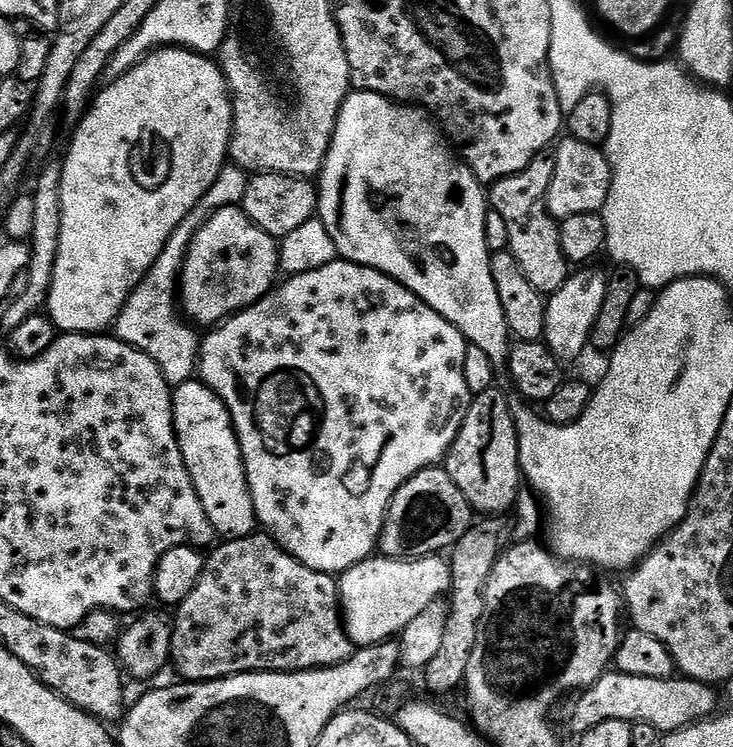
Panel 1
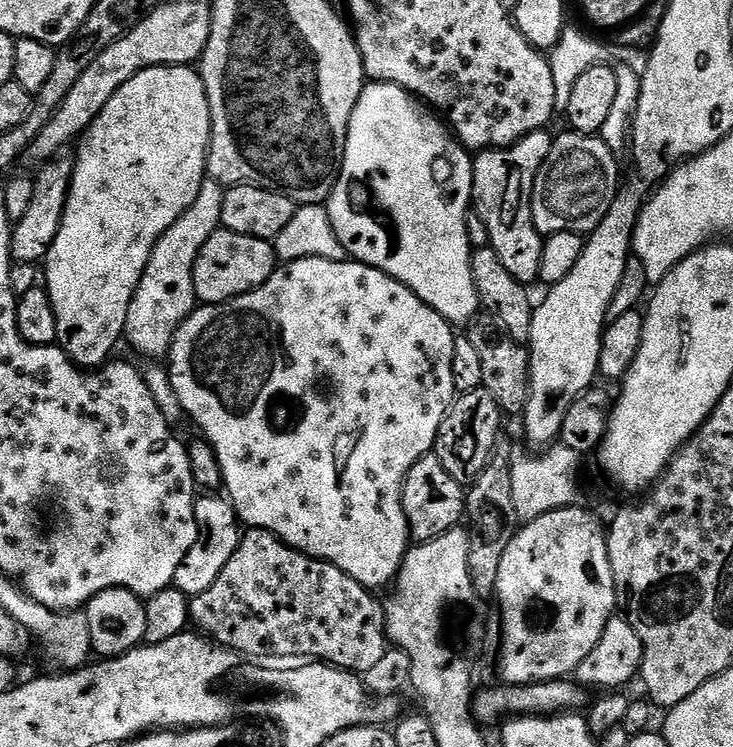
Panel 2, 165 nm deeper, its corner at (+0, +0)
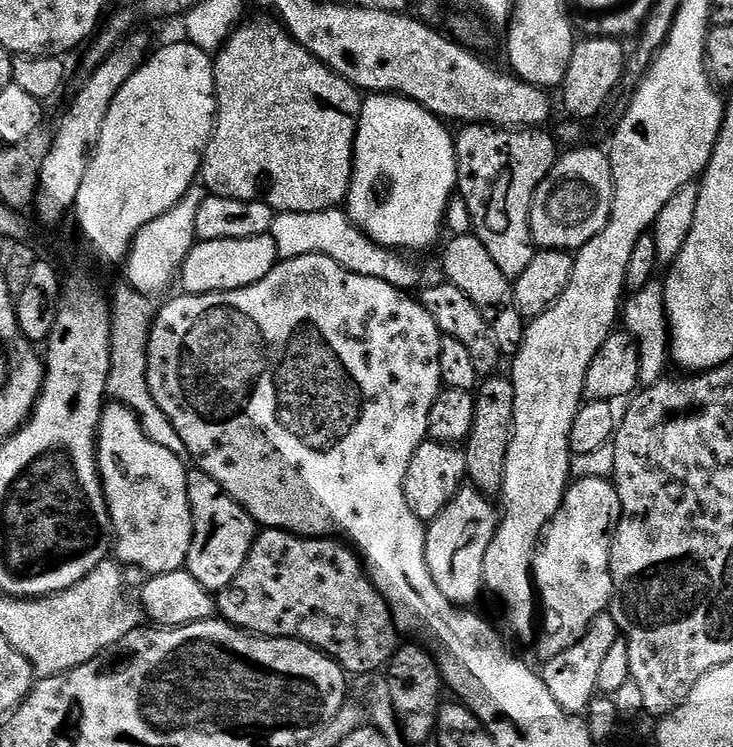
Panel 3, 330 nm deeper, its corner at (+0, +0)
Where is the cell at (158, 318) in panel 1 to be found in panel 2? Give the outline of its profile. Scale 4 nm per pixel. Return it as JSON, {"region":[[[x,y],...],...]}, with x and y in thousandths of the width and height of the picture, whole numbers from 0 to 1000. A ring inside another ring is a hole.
{"region":[[[281,238],[276,244],[276,254],[270,254],[270,265],[265,265],[265,276],[216,319],[210,335],[205,340],[205,351],[199,351],[199,361],[194,367],[194,378],[188,378],[188,388],[177,404],[177,415],[172,420],[172,436],[168,454],[186,471],[213,482],[228,478],[235,467],[235,454],[246,434],[270,410],[265,388],[265,351],[280,324],[295,311],[302,309],[303,265],[307,248],[296,241]]]}

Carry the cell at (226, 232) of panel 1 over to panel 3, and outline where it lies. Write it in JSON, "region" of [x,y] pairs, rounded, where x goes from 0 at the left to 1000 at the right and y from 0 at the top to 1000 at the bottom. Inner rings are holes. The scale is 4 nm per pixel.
{"region":[[[368,313],[352,319],[276,321],[263,329],[259,340],[254,340],[254,351],[243,365],[243,378],[259,396],[330,388],[336,383],[347,383],[347,378],[357,378],[357,372],[374,361],[378,351],[374,319]]]}

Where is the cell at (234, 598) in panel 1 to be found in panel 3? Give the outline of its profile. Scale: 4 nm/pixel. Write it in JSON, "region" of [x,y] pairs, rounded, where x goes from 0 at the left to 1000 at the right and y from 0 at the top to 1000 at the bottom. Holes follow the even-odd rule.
{"region":[[[360,707],[345,726],[341,742],[330,763],[325,763],[319,779],[300,788],[297,819],[329,846],[424,862],[453,880],[471,901],[482,906],[513,900],[518,893],[520,898],[533,889],[543,866],[535,815],[502,775],[486,735],[464,720],[407,718],[401,712],[386,712],[382,707]]]}

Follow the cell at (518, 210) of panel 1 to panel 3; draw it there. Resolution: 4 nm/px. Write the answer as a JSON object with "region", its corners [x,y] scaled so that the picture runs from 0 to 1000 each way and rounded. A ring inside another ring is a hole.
{"region":[[[638,166],[621,183],[622,217],[628,221],[626,261],[641,276],[644,311],[668,335],[679,361],[703,372],[723,356],[734,336],[726,325],[723,276],[731,250],[759,221],[759,187],[737,171],[678,171]]]}

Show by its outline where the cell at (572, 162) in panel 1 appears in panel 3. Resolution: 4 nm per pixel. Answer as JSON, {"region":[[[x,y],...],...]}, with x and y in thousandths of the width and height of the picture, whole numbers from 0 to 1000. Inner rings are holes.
{"region":[[[786,198],[760,213],[759,221],[731,250],[723,276],[726,325],[733,333],[754,332],[784,339],[805,319],[821,313],[835,285],[838,233],[828,202],[813,198]]]}

